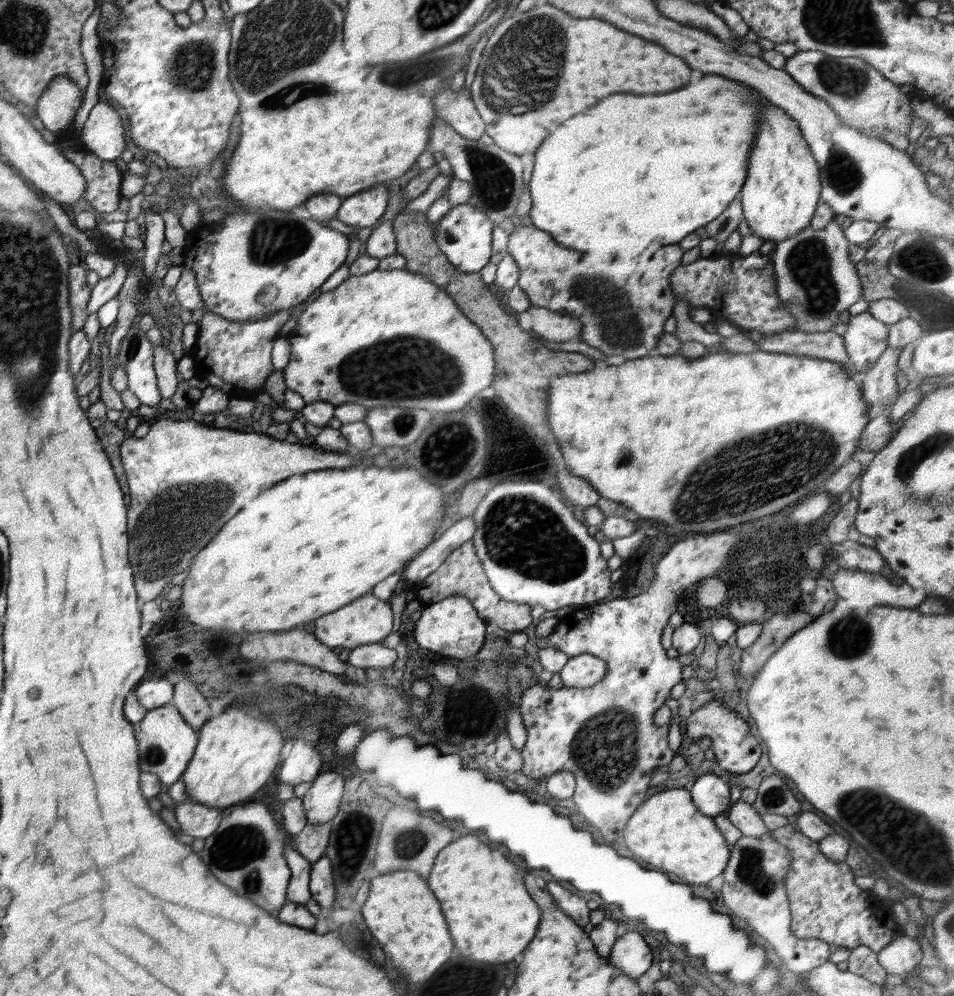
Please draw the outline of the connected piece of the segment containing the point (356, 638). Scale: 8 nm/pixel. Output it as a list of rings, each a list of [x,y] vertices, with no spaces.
[[[372,592],[354,600],[352,604],[332,612],[332,614],[324,614],[322,618],[318,618],[316,624],[315,637],[326,646],[334,648],[342,646],[343,648],[353,649],[358,646],[370,643],[382,642],[390,633],[392,633],[392,609],[388,601],[376,598]]]

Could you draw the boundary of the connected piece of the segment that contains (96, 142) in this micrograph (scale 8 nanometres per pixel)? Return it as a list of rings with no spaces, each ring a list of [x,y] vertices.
[[[109,102],[92,108],[79,139],[88,151],[106,160],[113,161],[126,150],[122,118]]]

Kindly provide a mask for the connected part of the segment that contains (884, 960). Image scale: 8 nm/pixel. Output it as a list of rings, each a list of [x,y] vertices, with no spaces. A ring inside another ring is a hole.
[[[901,933],[877,953],[877,961],[887,974],[910,974],[920,963],[922,956],[921,943]]]

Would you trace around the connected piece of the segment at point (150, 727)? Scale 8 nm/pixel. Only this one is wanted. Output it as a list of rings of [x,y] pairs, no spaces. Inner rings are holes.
[[[172,704],[147,711],[138,722],[136,738],[139,741],[140,769],[156,774],[162,786],[171,787],[180,780],[188,763],[192,760],[198,742],[198,732],[193,729]]]

